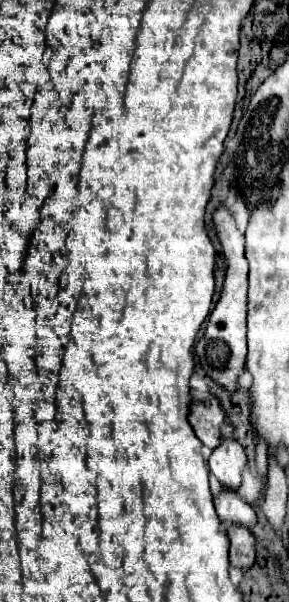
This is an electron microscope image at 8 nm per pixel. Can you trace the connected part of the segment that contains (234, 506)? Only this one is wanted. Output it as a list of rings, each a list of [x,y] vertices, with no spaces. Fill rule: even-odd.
[[[222,486],[220,494],[214,498],[214,506],[216,506],[218,518],[222,522],[242,524],[246,528],[250,528],[252,524],[256,524],[256,512],[254,512],[254,508],[248,502],[244,502],[236,490],[226,490]]]

